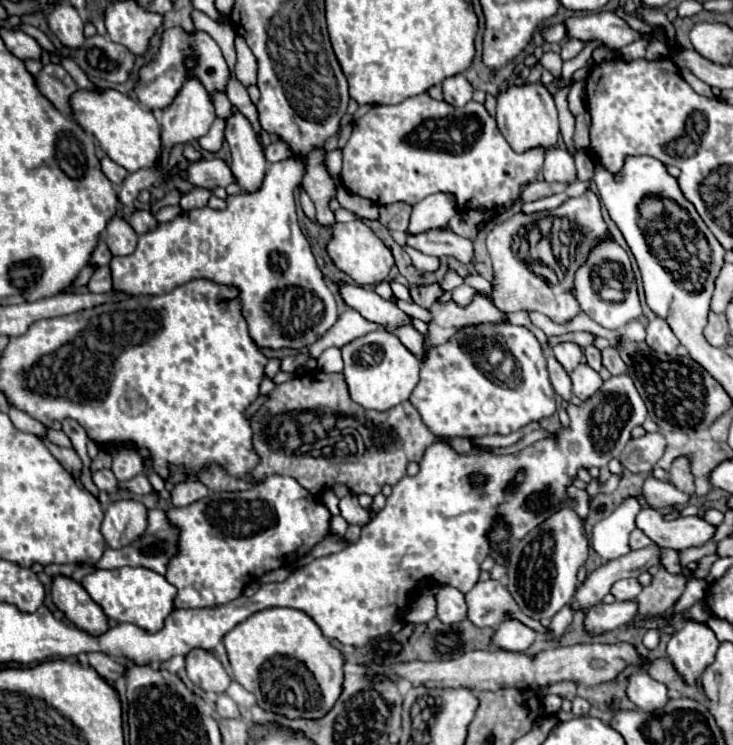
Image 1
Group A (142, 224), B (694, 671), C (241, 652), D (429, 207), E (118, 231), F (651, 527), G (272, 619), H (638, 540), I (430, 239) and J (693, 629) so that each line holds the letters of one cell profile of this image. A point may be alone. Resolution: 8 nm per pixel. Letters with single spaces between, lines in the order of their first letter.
A
B J
C G
D
E
F
H
I

